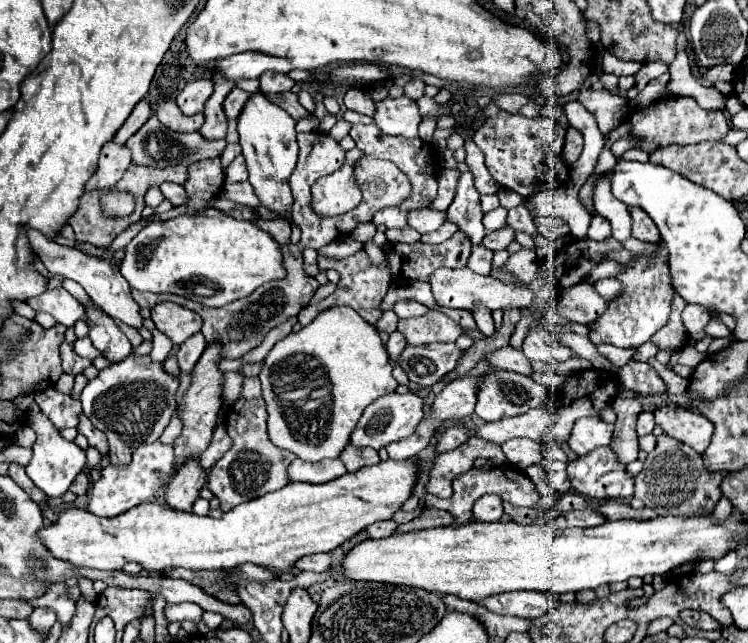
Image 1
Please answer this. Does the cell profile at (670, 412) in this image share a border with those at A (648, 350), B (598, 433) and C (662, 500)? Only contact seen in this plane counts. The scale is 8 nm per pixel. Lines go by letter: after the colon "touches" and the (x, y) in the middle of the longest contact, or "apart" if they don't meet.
A: apart
B: apart
C: touches (683, 443)

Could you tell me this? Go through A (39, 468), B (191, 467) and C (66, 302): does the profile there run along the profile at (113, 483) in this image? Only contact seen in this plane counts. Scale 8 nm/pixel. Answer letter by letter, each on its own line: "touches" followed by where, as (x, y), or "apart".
A: apart
B: touches (170, 481)
C: apart

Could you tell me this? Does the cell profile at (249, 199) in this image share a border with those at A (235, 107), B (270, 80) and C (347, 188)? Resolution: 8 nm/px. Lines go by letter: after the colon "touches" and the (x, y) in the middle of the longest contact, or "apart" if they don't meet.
A: apart
B: apart
C: apart

